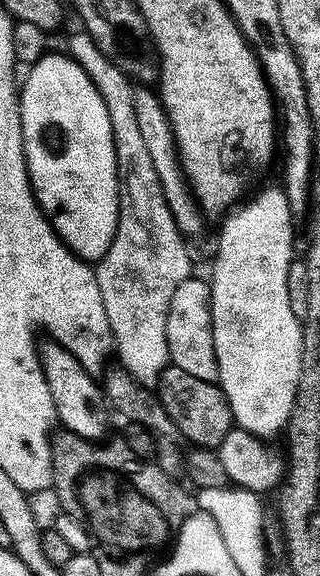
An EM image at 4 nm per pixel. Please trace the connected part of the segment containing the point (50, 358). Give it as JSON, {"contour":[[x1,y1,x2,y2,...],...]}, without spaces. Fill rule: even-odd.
{"contour":[[60,342,49,343,45,348,40,348,39,358,43,377,47,389,51,389,51,401,57,410,56,422,64,430,78,435,84,439,101,441,105,435,105,411,103,405,103,391,98,380,83,369,81,362,72,352,65,349]]}

